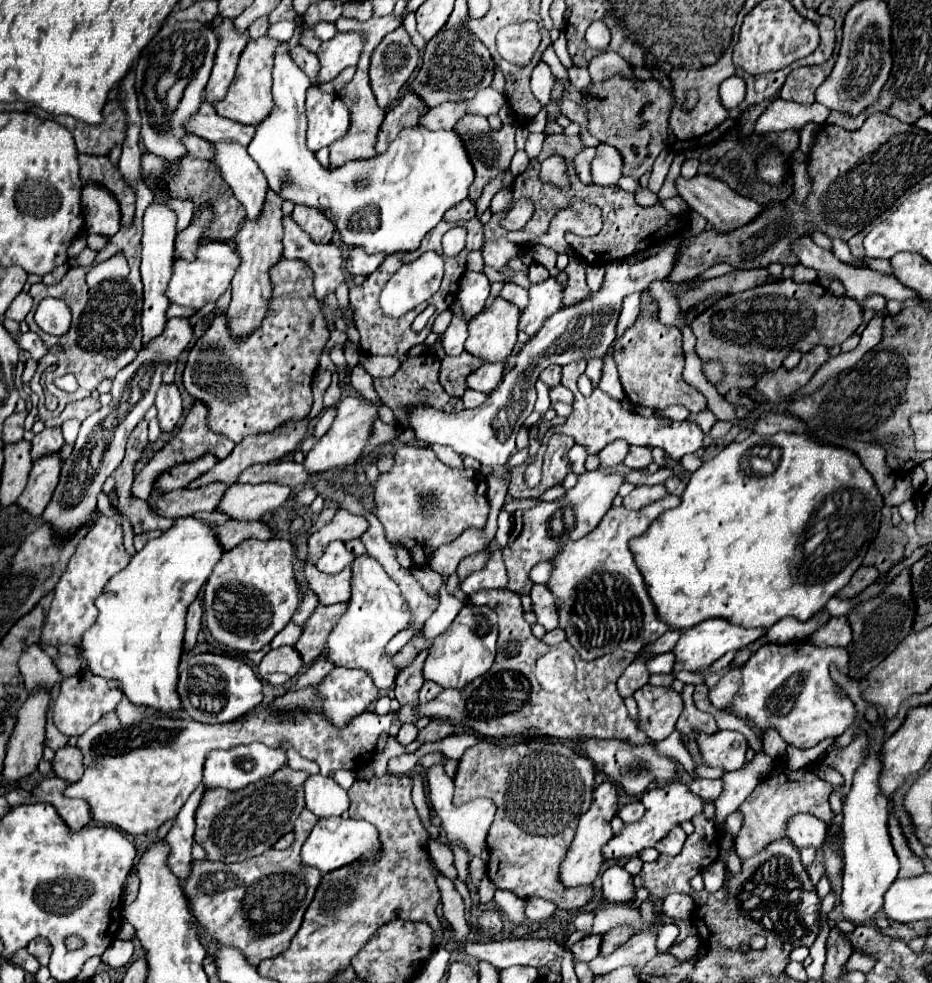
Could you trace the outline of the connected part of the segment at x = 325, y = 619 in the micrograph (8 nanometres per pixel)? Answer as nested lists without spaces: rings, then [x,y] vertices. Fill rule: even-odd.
[[[319,604],[315,608],[313,616],[309,616],[305,626],[301,628],[303,632],[301,632],[299,640],[293,644],[293,648],[299,652],[299,656],[305,664],[311,664],[319,658],[333,624],[337,624],[337,620],[345,612],[345,608],[347,608],[347,604],[333,604],[333,606]]]

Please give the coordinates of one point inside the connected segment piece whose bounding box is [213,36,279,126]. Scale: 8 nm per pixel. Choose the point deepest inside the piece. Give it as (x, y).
(248, 100)

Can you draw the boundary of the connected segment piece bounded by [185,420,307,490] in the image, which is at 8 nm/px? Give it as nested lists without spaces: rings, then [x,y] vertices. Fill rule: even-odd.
[[[301,420],[301,422],[295,422],[295,424],[283,424],[281,428],[277,428],[275,432],[269,432],[269,434],[257,434],[257,436],[247,436],[243,442],[239,442],[235,446],[235,450],[221,462],[215,464],[215,468],[211,468],[209,472],[205,472],[205,476],[199,476],[197,480],[189,482],[185,488],[187,490],[193,490],[193,488],[201,488],[201,486],[207,486],[207,484],[213,484],[213,482],[221,482],[225,486],[233,486],[235,482],[239,482],[239,476],[243,470],[247,470],[249,466],[253,464],[267,464],[267,462],[275,462],[279,460],[281,456],[293,452],[297,448],[297,444],[301,444],[301,440],[305,438],[307,434],[307,420]]]

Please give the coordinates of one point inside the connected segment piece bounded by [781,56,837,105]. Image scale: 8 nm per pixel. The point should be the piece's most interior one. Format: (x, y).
(796, 89)

